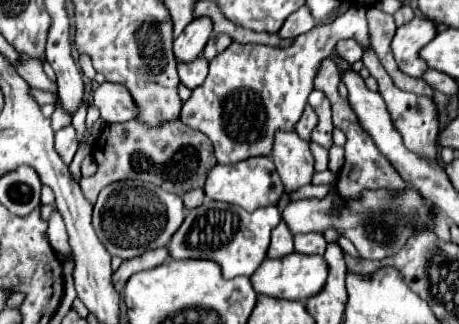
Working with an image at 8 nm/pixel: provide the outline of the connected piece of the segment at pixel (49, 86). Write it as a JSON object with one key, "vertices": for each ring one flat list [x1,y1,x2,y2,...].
{"vertices":[[21,55,21,57,23,57,23,67,17,67,17,71,27,77,27,81,31,83,31,87,57,95,57,85,45,75,43,63,39,63,37,59,29,59,27,55]]}

